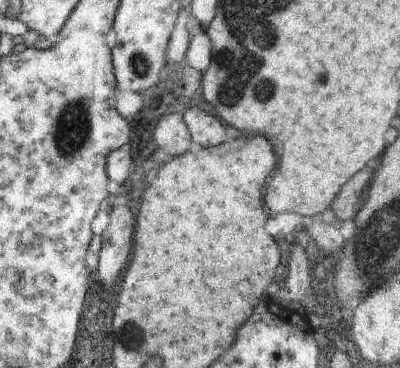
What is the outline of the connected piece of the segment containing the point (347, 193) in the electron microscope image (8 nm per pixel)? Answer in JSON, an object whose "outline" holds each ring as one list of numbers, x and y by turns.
{"outline":[[365,168,363,172,357,172,342,186,330,206,338,219,344,221,356,216,363,202,361,197,367,188,367,184,369,184,369,180,371,180,371,176,373,176,373,172,369,168]]}

